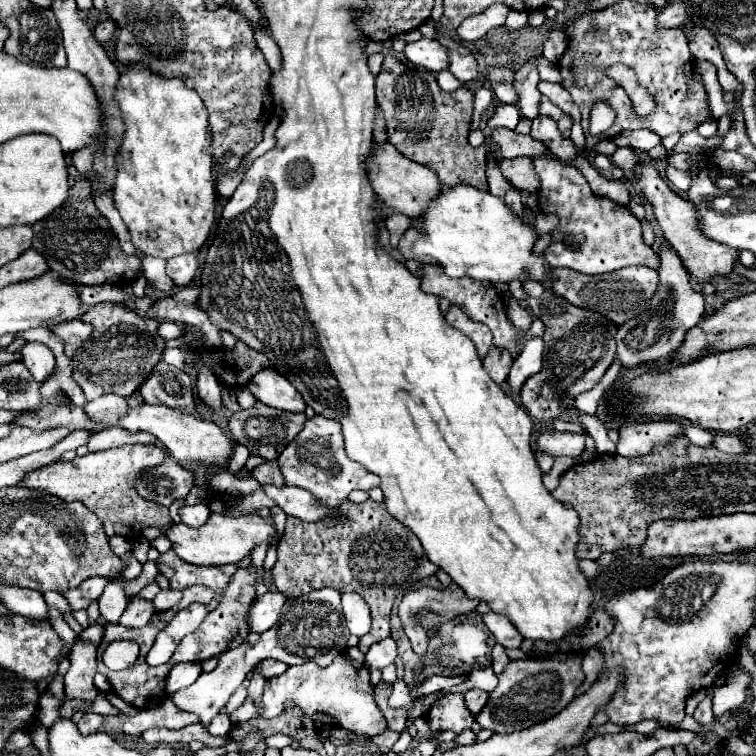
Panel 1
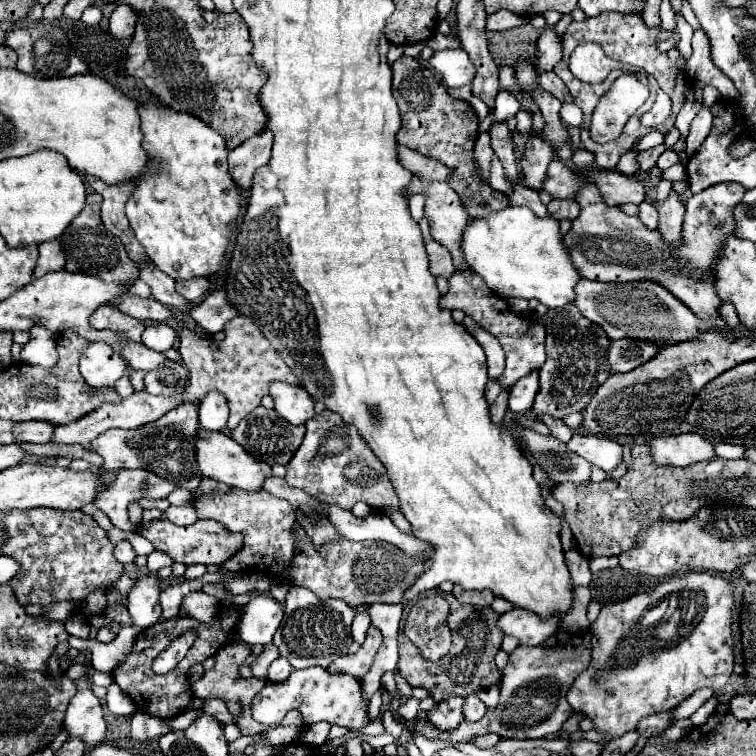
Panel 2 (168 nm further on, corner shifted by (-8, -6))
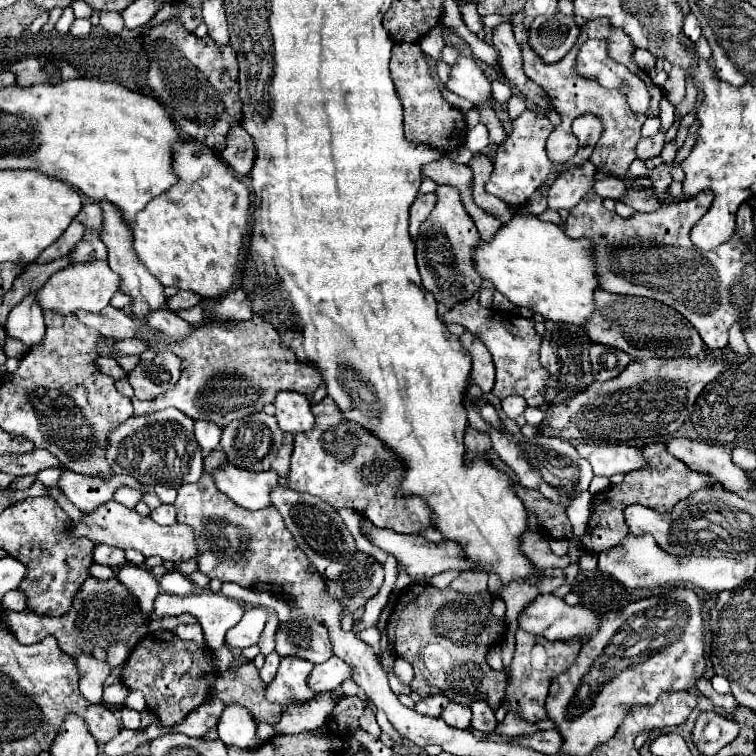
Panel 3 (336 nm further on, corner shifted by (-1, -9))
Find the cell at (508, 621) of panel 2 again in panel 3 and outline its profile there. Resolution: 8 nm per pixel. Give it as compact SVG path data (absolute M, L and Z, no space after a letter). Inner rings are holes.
M537 595L535 601L531 601L521 613L519 613L519 627L527 633L533 633L533 635L541 635L549 641L563 641L563 639L571 639L571 637L589 637L597 631L597 625L599 625L599 617L595 611L583 607L583 605L577 605L577 607L571 607L567 605L563 599L555 597L555 595Z

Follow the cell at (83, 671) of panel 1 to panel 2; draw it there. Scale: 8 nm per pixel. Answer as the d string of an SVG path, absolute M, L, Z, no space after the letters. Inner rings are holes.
M78 680L76 686L80 692L70 700L64 718L64 732L68 738L80 738L86 750L92 750L94 746L102 744L106 736L104 710L100 698L92 694L90 686L84 680Z

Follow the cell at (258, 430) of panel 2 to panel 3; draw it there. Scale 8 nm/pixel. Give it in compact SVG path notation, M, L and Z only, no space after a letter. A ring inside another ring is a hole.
M255 411L243 419L231 421L225 429L223 429L223 437L221 437L221 449L227 453L227 459L231 463L235 463L237 467L249 469L249 471L267 471L271 469L273 461L277 459L279 449L285 445L285 433L277 427L277 419L263 413L263 411Z

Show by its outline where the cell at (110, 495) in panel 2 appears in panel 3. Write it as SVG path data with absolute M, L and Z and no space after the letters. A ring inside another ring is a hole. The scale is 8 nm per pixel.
M63 471L59 479L59 489L83 513L93 513L99 505L111 501L113 493L119 487L131 487L141 493L145 491L145 485L129 475L111 475L109 479L105 479L99 475L81 475L73 471Z

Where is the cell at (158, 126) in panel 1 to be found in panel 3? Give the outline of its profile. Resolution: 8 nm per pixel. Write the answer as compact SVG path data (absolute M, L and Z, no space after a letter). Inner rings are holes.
M183 139L173 145L171 165L177 183L153 197L145 209L135 215L133 249L141 263L165 287L177 287L165 289L167 309L177 311L199 305L201 297L221 297L229 291L235 277L235 265L239 263L239 255L249 235L247 223L251 201L247 185L237 179L203 141Z

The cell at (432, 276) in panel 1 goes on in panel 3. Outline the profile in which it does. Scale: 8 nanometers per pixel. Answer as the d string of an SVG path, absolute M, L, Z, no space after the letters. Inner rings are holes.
M475 293L469 301L461 301L451 307L443 317L443 323L459 323L471 333L475 333L491 351L493 363L497 369L497 379L493 387L493 395L497 399L505 399L509 395L521 395L529 405L547 405L543 401L541 391L547 385L547 371L539 365L539 345L541 335L537 335L533 327L533 319L511 319L505 313L499 313L489 307L479 305L479 293Z

